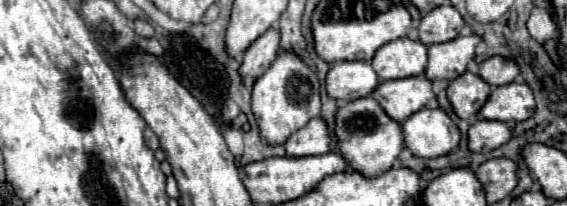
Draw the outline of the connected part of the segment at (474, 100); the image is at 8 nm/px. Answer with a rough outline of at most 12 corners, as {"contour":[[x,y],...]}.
{"contour":[[463,73],[447,87],[461,119],[473,121],[491,95],[491,85]]}

